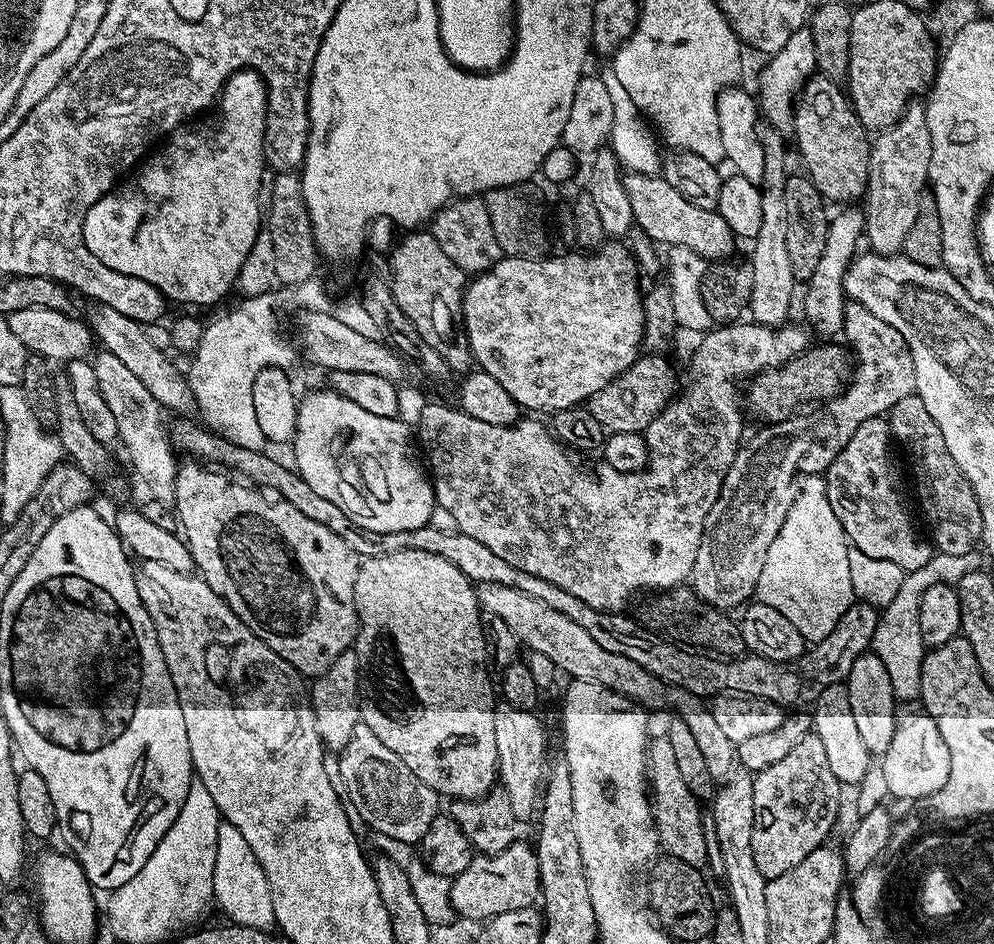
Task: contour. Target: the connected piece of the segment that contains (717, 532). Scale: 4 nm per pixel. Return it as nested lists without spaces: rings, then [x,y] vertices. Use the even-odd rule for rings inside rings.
[[[848,302],[844,305],[842,336],[854,357],[854,371],[847,388],[833,400],[825,400],[815,410],[804,410],[788,420],[761,427],[761,432],[752,441],[749,439],[736,453],[722,482],[722,490],[706,518],[702,546],[698,546],[698,558],[690,577],[692,591],[710,606],[733,610],[747,605],[753,599],[770,542],[778,538],[778,530],[782,530],[782,522],[786,522],[786,514],[790,514],[790,506],[794,506],[796,501],[794,485],[797,481],[806,476],[827,473],[834,458],[838,458],[846,442],[854,438],[854,430],[858,430],[866,418],[891,413],[894,405],[902,402],[902,398],[915,393],[914,358],[910,354],[910,346],[906,346],[906,338],[902,338],[902,334],[898,334],[890,322],[882,322],[882,318],[870,314],[866,306]]]

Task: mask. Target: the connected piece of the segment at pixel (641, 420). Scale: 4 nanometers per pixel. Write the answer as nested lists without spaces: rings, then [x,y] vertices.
[[[642,354],[630,367],[610,386],[598,390],[588,400],[586,407],[594,418],[604,428],[605,433],[613,432],[639,432],[643,433],[650,426],[650,422],[656,417],[668,401],[678,391],[678,372],[672,369],[672,364],[664,354]]]

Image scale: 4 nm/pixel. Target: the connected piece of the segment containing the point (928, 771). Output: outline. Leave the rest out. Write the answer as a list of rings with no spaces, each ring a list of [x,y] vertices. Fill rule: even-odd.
[[[917,712],[901,713],[902,722],[897,723],[894,738],[880,760],[889,795],[893,799],[927,800],[945,786],[950,776],[950,750],[941,731],[927,713]],[[904,721],[911,724],[904,724]]]

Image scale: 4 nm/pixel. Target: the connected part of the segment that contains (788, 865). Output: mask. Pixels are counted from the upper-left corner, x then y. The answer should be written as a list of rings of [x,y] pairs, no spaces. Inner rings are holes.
[[[809,734],[781,758],[774,766],[766,766],[766,770],[752,776],[754,786],[754,834],[752,835],[752,853],[758,870],[762,870],[765,880],[770,881],[786,874],[786,870],[794,870],[806,854],[821,847],[824,840],[832,832],[836,824],[836,815],[840,812],[840,791],[842,785],[834,778],[834,770],[830,770],[830,762],[826,759],[826,750],[822,746],[822,738]]]

